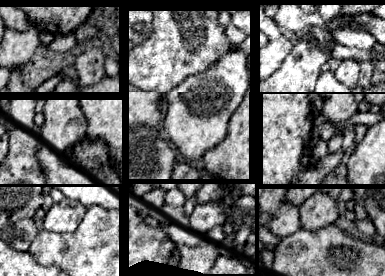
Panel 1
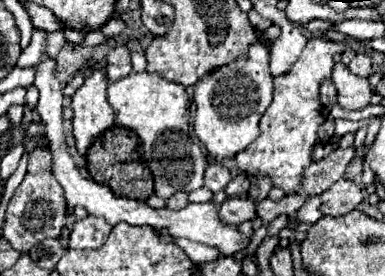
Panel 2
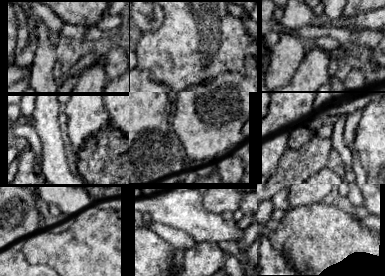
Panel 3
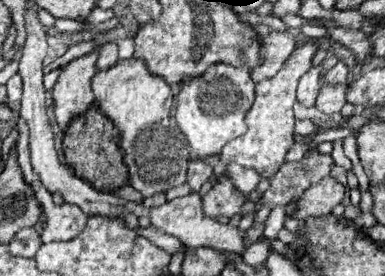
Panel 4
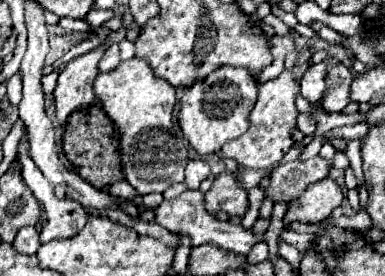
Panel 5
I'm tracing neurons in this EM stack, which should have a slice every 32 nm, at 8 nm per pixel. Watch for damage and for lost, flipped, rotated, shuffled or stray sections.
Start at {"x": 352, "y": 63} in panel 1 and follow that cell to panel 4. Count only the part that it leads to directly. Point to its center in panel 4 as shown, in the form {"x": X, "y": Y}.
{"x": 338, "y": 75}

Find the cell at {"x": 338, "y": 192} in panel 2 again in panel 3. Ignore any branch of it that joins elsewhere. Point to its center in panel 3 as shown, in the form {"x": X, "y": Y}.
{"x": 311, "y": 188}

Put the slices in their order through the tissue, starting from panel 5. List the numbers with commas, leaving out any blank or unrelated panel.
5, 4, 3, 2, 1

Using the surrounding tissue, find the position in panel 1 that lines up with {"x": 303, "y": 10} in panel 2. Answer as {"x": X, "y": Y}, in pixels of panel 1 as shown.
{"x": 290, "y": 17}

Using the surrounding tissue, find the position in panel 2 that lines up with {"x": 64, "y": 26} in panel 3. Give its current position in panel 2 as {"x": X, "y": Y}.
{"x": 67, "y": 31}

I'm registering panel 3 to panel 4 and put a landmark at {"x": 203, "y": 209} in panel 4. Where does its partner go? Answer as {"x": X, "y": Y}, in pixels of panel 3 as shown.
{"x": 206, "y": 203}

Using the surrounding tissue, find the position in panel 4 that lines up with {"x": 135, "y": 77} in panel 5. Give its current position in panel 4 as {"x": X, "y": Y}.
{"x": 133, "y": 76}

